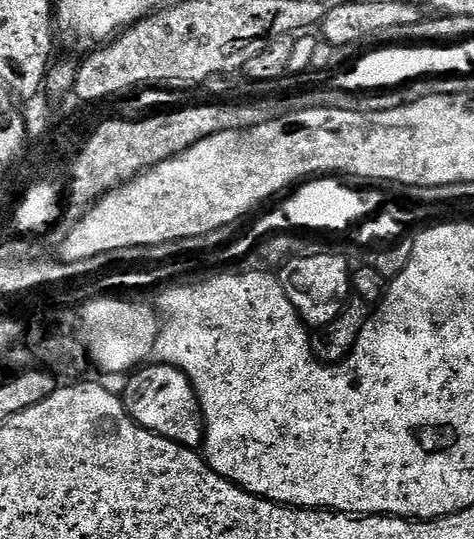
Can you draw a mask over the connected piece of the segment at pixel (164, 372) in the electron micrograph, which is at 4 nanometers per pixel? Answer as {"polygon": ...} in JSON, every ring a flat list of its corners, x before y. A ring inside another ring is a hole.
{"polygon":[[150,363,139,368,133,377,134,381,128,382,126,390,121,390,120,393,122,404,131,419,149,433,175,441,185,449,197,450,204,441,202,408,194,384,188,380,185,373,171,365]]}

